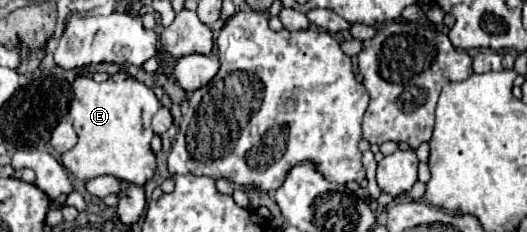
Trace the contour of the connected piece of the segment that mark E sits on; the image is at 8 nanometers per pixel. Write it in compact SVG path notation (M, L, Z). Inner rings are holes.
M76 77L72 92L70 117L78 143L62 153L62 165L82 181L98 175L112 175L120 181L144 187L156 171L156 155L150 147L154 137L150 119L160 109L160 101L154 91L132 77L102 83L90 77Z

